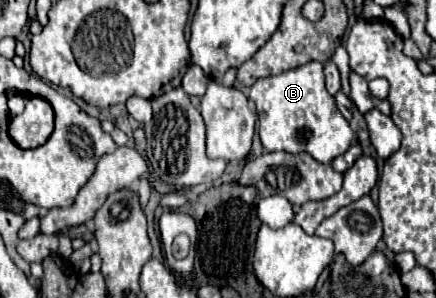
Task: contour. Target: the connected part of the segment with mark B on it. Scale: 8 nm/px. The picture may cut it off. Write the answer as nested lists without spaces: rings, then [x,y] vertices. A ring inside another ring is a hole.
[[[307,62],[277,76],[257,80],[249,88],[249,98],[257,106],[259,136],[267,152],[307,152],[317,162],[329,164],[335,156],[341,156],[355,138],[349,122],[339,112],[335,98],[325,88],[325,74],[321,62]]]

